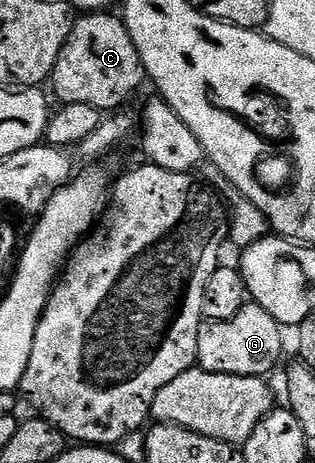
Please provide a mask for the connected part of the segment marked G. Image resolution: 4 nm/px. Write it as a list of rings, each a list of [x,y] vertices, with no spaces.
[[[248,304],[232,320],[203,321],[198,330],[197,365],[224,376],[270,376],[282,358],[283,327],[264,308]]]

